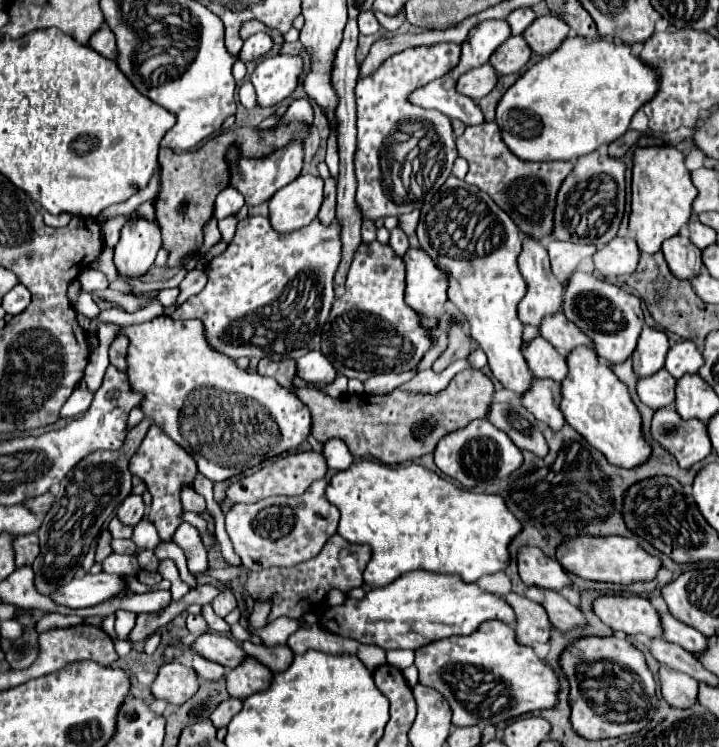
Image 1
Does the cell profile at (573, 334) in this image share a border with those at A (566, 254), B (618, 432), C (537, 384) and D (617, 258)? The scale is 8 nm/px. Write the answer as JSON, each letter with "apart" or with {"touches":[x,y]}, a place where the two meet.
{"A":"apart","B":{"touches":[579,345]},"C":"apart","D":"apart"}

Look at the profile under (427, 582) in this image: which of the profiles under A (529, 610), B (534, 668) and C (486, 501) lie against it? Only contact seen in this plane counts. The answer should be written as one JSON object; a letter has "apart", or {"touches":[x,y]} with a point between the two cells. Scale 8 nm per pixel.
{"A":{"touches":[511,607]},"B":{"touches":[466,634]},"C":{"touches":[429,571]}}

